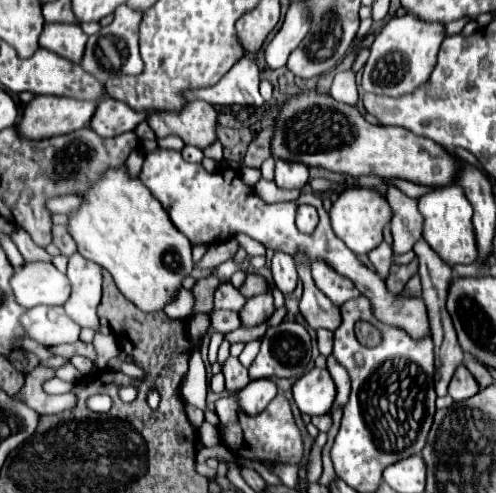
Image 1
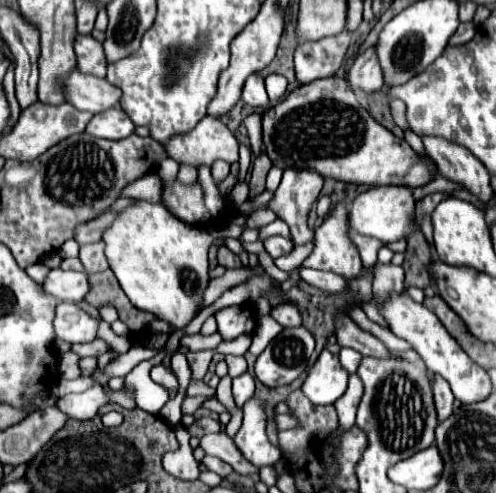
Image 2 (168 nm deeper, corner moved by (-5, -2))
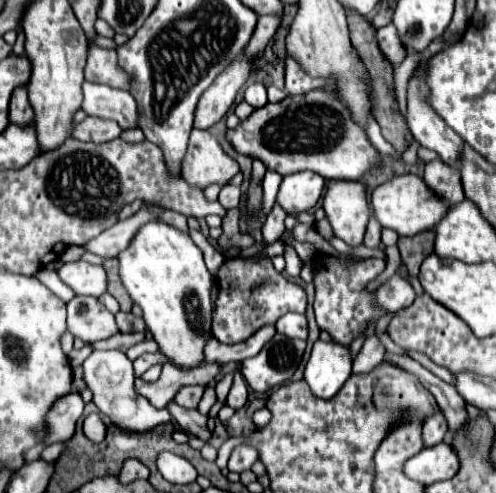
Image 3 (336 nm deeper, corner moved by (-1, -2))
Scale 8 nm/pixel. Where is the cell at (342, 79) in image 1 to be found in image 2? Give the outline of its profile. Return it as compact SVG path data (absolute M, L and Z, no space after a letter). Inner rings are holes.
M375 46L367 48L357 56L355 64L347 74L347 80L353 88L361 88L365 92L377 92L383 88L383 68L379 64Z

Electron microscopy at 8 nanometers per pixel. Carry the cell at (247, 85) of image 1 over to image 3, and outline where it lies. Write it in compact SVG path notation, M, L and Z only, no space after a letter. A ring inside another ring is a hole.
M255 82L245 88L245 102L249 102L253 108L261 108L267 104L267 90L263 84Z

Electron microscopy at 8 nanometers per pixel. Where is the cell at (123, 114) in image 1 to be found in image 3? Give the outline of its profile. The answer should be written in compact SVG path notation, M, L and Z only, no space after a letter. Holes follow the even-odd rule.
M87 116L83 122L73 126L73 138L91 140L91 142L109 142L121 134L121 126L111 120Z

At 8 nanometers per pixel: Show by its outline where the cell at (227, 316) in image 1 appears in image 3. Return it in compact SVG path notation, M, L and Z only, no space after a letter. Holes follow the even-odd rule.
M231 260L225 262L217 274L219 298L217 298L217 312L213 316L213 334L223 344L237 344L247 340L265 324L275 324L287 312L305 312L307 296L305 290L289 282L283 274L275 272L271 260L255 262L247 260Z

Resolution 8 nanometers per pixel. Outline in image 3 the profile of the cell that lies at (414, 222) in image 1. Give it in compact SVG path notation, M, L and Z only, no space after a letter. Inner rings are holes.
M431 160L425 164L423 180L431 192L445 198L447 202L465 200L465 194L461 188L461 174L459 174L459 168L455 166L447 166L441 160Z

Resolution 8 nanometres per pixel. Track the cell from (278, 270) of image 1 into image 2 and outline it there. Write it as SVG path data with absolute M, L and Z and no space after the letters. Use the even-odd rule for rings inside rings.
M269 236L269 238L265 238L263 244L265 244L265 250L267 250L267 254L269 254L271 258L279 258L279 256L289 254L289 252L293 250L291 242L285 240L283 236Z

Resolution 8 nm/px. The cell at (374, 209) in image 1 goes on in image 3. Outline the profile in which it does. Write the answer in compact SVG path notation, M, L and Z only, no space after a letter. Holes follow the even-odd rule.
M405 174L405 176L395 176L387 182L383 182L381 186L377 186L371 192L369 198L369 210L371 216L375 216L375 220L389 230L395 230L399 236L415 236L423 230L431 230L445 214L447 210L447 202L437 198L427 186L425 182L415 176L415 174Z

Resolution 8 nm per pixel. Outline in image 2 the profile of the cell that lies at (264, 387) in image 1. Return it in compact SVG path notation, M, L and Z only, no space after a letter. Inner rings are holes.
M251 398L243 406L243 412L243 426L233 438L235 446L255 468L273 466L281 458L281 452L269 442L265 434L265 412L261 402L257 398Z

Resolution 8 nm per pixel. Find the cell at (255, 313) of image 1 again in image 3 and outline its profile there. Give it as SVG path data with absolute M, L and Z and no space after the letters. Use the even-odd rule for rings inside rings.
M285 314L277 322L277 332L287 338L307 338L307 318L303 314Z

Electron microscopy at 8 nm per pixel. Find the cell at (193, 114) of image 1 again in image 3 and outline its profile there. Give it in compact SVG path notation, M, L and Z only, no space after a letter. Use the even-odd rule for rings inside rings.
M195 128L189 138L189 150L181 162L181 176L193 186L213 182L227 184L239 172L239 164L221 148L219 140L207 130Z

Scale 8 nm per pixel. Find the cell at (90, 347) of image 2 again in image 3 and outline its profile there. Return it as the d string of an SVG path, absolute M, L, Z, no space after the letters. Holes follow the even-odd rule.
M113 334L111 338L107 340L99 340L99 342L93 342L93 350L121 350L125 352L131 344L135 342L141 342L145 340L145 334Z

